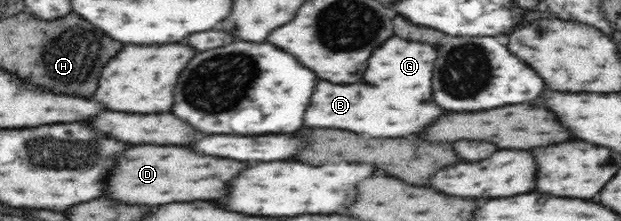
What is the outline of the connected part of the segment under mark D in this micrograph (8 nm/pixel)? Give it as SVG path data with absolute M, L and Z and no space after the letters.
M142 145L120 157L120 167L110 179L110 195L124 203L134 205L164 205L164 203L188 203L188 201L216 201L220 195L228 195L228 183L248 167L248 163L232 159L216 159L212 155L200 155L198 151L184 147L158 147Z

